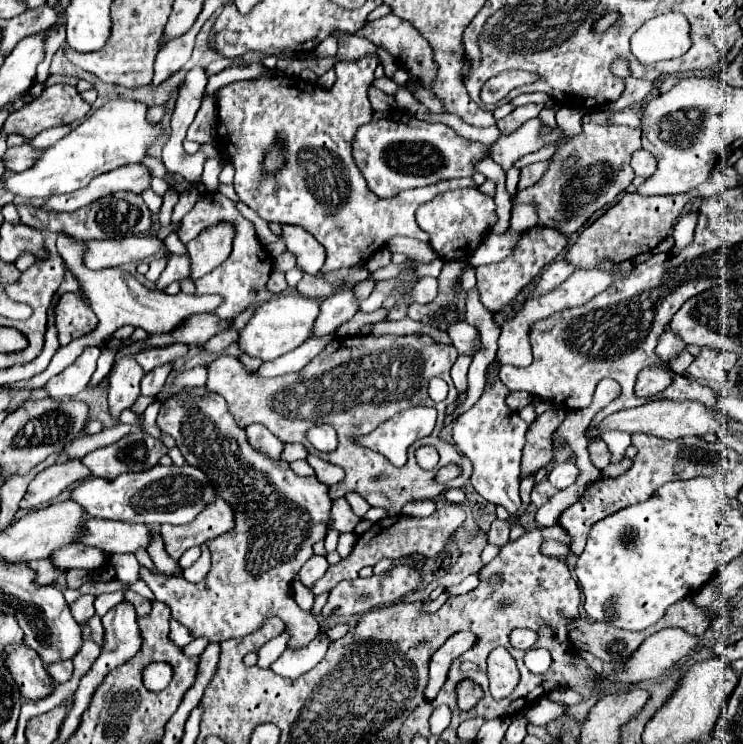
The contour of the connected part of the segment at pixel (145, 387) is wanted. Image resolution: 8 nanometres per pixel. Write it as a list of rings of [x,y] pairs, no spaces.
[[[165,363],[161,367],[155,367],[151,373],[145,373],[141,379],[141,395],[157,395],[165,385],[165,379],[171,373],[171,369],[173,363]]]

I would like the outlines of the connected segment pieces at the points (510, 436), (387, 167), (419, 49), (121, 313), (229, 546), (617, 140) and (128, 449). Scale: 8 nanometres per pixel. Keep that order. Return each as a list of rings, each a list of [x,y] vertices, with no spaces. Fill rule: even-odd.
[[[499,375],[485,387],[481,399],[473,405],[471,411],[463,413],[453,425],[453,443],[459,453],[465,455],[473,465],[471,483],[479,495],[485,499],[503,505],[513,517],[521,505],[519,499],[519,461],[521,449],[525,443],[525,433],[529,425],[519,417],[517,411],[511,411],[505,403],[509,389],[501,383]]]
[[[387,109],[373,113],[371,121],[361,125],[353,141],[353,157],[367,179],[369,189],[377,197],[395,197],[405,189],[425,187],[437,181],[471,177],[475,163],[489,157],[493,145],[483,145],[457,135],[449,125],[425,123],[413,119],[403,109]]]
[[[387,15],[387,17],[381,17],[381,19],[375,19],[371,23],[367,23],[363,29],[359,29],[356,33],[358,36],[365,37],[369,41],[373,41],[375,45],[383,47],[385,51],[389,51],[391,55],[397,55],[397,59],[411,71],[411,79],[407,81],[407,85],[413,85],[417,89],[415,97],[431,111],[431,113],[441,113],[441,103],[437,101],[437,97],[433,97],[429,85],[437,73],[437,67],[435,67],[435,61],[433,61],[433,49],[429,45],[429,41],[425,41],[421,37],[421,33],[409,25],[409,21],[403,21],[401,17],[397,15]]]
[[[59,235],[57,239],[57,249],[59,249],[59,255],[63,257],[65,265],[75,273],[75,277],[79,279],[81,287],[85,289],[85,293],[89,295],[89,303],[91,303],[91,309],[93,313],[97,315],[99,319],[99,325],[93,333],[81,337],[79,341],[71,341],[69,345],[61,347],[55,357],[51,359],[49,367],[35,375],[33,379],[29,381],[19,381],[19,383],[13,383],[13,385],[7,385],[11,387],[13,391],[21,391],[21,389],[27,389],[27,387],[43,387],[53,375],[61,373],[65,367],[69,367],[83,351],[85,345],[99,345],[101,341],[109,341],[111,333],[117,331],[119,327],[123,325],[133,325],[133,327],[141,327],[145,329],[149,335],[163,335],[163,333],[171,333],[175,331],[179,325],[183,325],[183,321],[191,315],[197,315],[197,313],[215,313],[217,307],[221,305],[223,297],[219,295],[187,295],[187,293],[177,293],[177,295],[167,295],[167,293],[159,293],[159,291],[147,291],[145,287],[141,287],[141,283],[125,273],[125,271],[119,271],[119,269],[101,269],[101,271],[91,271],[91,269],[85,269],[85,265],[81,265],[81,241],[73,241],[71,237],[63,237]]]
[[[205,387],[189,389],[187,393],[179,393],[167,399],[159,411],[157,425],[163,435],[171,435],[181,449],[187,465],[201,469],[217,487],[221,499],[225,499],[235,515],[235,527],[213,541],[209,541],[211,549],[211,571],[199,583],[189,583],[179,577],[153,575],[149,569],[141,569],[141,579],[151,587],[157,601],[163,601],[171,607],[171,617],[181,621],[191,629],[195,637],[207,637],[209,641],[225,641],[235,637],[245,637],[257,631],[267,617],[279,617],[285,623],[285,631],[291,635],[289,647],[307,645],[317,633],[319,623],[313,613],[303,611],[289,595],[289,585],[299,573],[301,565],[313,555],[313,545],[323,541],[329,529],[329,513],[331,513],[331,497],[329,487],[323,485],[315,475],[297,477],[289,463],[279,459],[271,461],[263,453],[255,451],[245,437],[243,429],[237,429],[233,417],[229,417],[227,405],[223,397],[205,393]]]
[[[585,123],[583,133],[569,139],[551,161],[549,171],[541,177],[539,183],[517,193],[515,203],[535,203],[537,225],[559,229],[565,237],[571,237],[585,225],[585,221],[603,205],[615,201],[623,193],[635,173],[631,171],[631,155],[641,149],[641,131],[623,127],[623,125],[597,125]],[[575,157],[575,165],[569,171],[563,171],[563,163]]]
[[[133,429],[129,435],[119,441],[95,449],[89,457],[85,457],[85,465],[93,473],[93,477],[115,479],[121,473],[137,473],[149,471],[167,453],[163,441],[145,435],[139,429]]]

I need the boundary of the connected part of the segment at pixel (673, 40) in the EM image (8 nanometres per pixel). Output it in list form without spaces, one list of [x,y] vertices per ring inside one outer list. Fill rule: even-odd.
[[[683,13],[657,15],[632,35],[631,52],[643,65],[679,57],[691,46],[690,31]]]

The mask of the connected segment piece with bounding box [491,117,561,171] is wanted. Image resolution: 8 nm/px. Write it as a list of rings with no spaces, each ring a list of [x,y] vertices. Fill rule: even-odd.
[[[536,117],[527,121],[511,135],[501,136],[491,149],[491,159],[497,161],[507,171],[523,155],[547,147],[561,136],[561,129],[558,126],[549,130],[549,135],[539,136],[542,127],[541,120]]]

